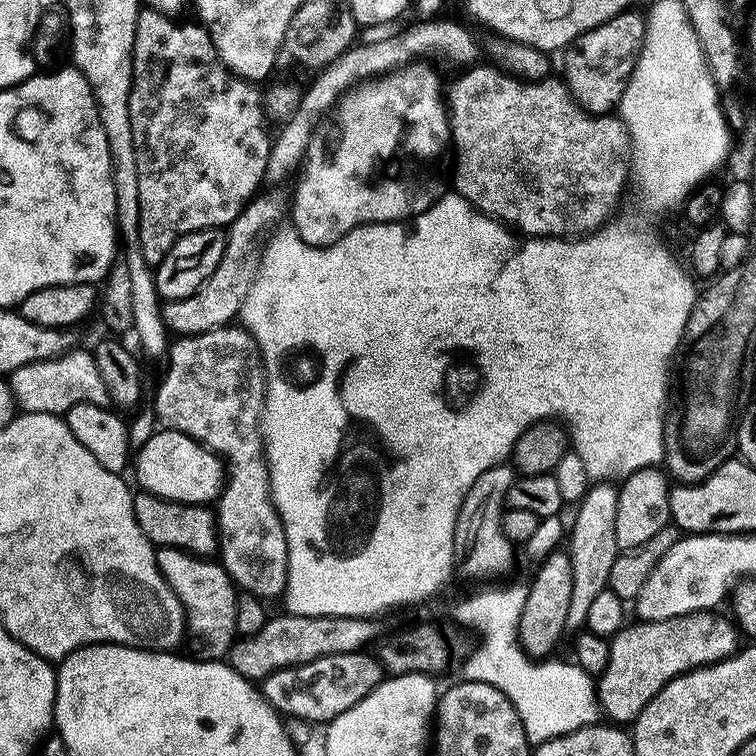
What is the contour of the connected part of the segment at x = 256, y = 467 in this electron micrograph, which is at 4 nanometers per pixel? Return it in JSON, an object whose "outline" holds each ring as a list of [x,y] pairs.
{"outline":[[[243,326],[219,328],[201,336],[185,336],[171,345],[171,360],[168,377],[165,378],[164,385],[156,396],[154,406],[159,423],[165,429],[180,432],[192,440],[200,441],[224,457],[230,467],[231,487],[232,484],[236,488],[252,488],[255,484],[271,485],[272,470],[265,458],[266,441],[262,435],[270,376],[255,336]]]}

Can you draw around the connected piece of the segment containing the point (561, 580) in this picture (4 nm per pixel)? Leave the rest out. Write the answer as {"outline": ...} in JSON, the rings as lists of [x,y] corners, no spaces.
{"outline":[[[567,551],[556,552],[544,560],[528,588],[526,610],[520,623],[520,647],[533,658],[548,658],[560,644],[564,632],[569,631],[570,601],[574,594],[572,557]]]}

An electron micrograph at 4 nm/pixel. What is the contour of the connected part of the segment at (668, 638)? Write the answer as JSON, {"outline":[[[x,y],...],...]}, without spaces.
{"outline":[[[715,611],[695,612],[682,618],[674,618],[666,622],[649,624],[636,622],[636,625],[625,627],[624,631],[611,637],[610,666],[598,680],[598,699],[605,717],[609,716],[611,723],[616,726],[631,725],[650,706],[650,702],[666,686],[670,686],[672,680],[684,676],[688,672],[694,672],[697,668],[708,668],[712,664],[720,664],[723,660],[729,660],[738,651],[736,643],[742,640],[737,625],[731,619],[723,620],[716,616]]]}

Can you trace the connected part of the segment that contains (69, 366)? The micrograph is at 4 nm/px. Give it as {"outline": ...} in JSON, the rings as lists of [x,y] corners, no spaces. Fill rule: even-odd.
{"outline":[[[76,348],[67,355],[28,365],[11,374],[10,383],[16,401],[22,405],[25,413],[41,412],[47,416],[64,418],[74,407],[83,403],[102,407],[111,405],[109,391],[106,390],[101,371],[98,370],[95,355],[82,349]]]}

